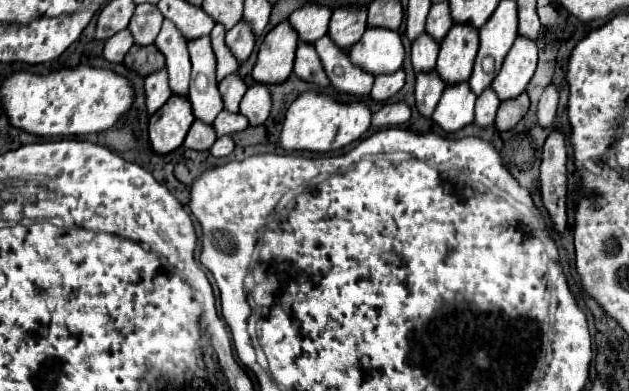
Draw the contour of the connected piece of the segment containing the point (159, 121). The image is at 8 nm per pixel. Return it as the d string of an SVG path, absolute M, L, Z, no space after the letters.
M171 97L155 115L149 119L149 143L157 155L167 155L169 151L175 151L191 123L193 123L193 113L189 107L189 101L185 97Z

